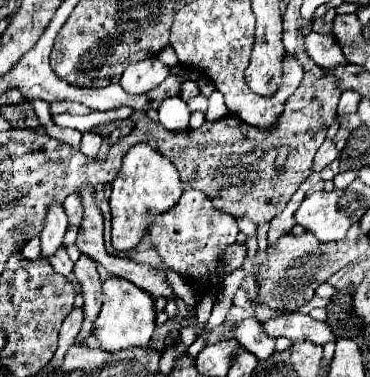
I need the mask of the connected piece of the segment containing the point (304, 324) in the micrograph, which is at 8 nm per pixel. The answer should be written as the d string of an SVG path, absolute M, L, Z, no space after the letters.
M301 313L273 317L267 323L263 323L263 327L271 337L287 337L291 341L311 341L315 345L325 345L329 341L337 343L337 337L327 327L327 323L315 321L309 315Z

